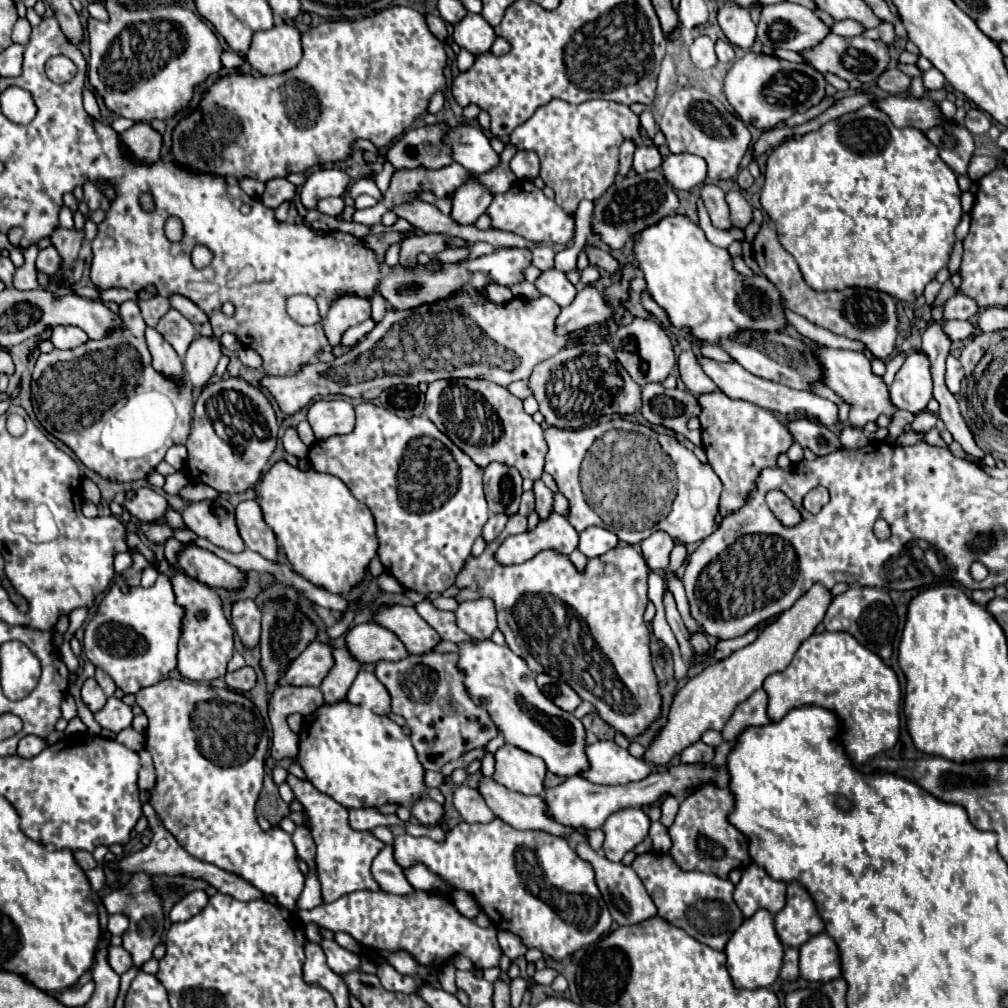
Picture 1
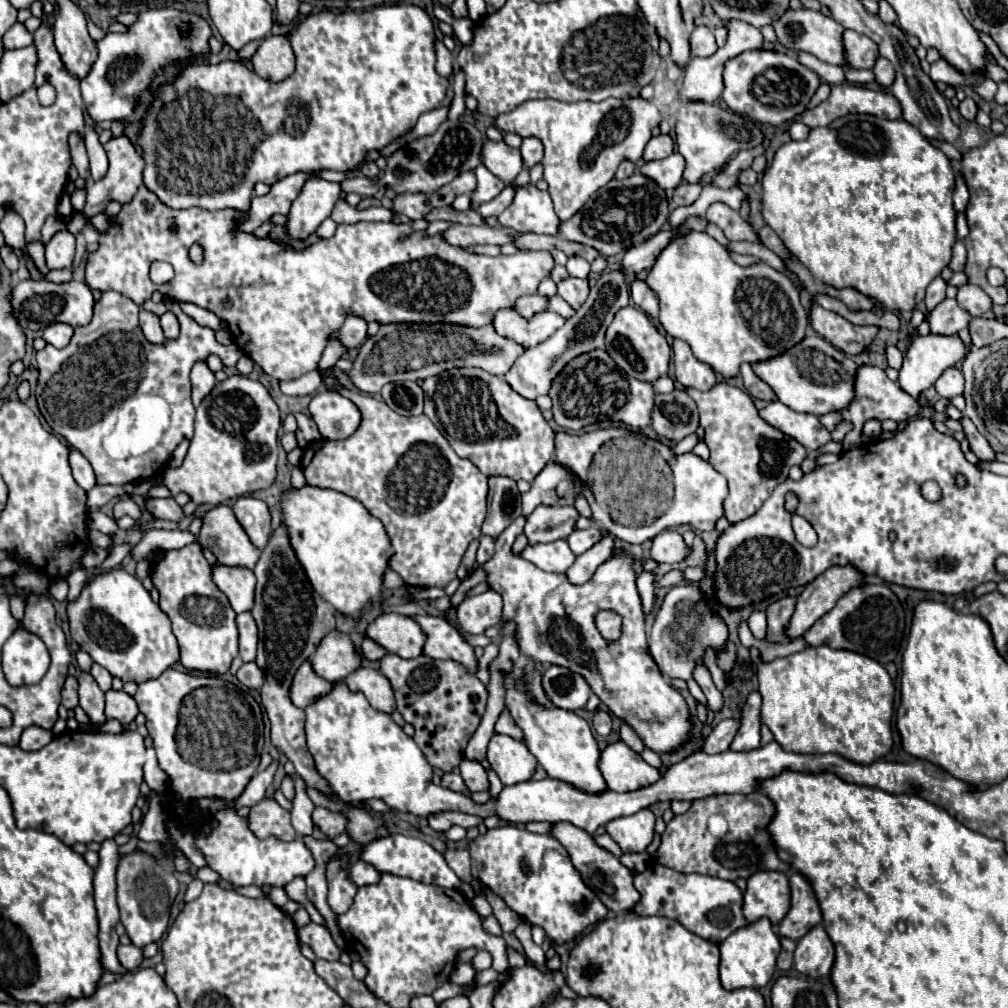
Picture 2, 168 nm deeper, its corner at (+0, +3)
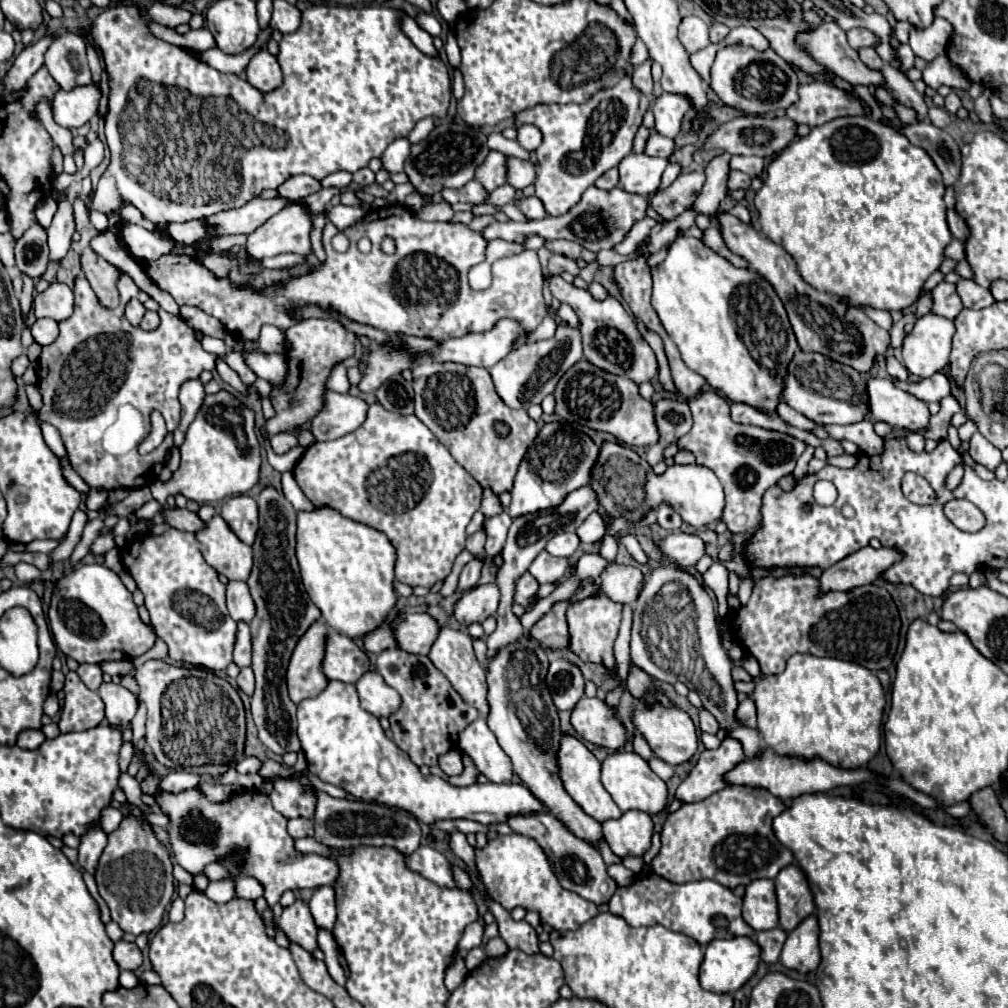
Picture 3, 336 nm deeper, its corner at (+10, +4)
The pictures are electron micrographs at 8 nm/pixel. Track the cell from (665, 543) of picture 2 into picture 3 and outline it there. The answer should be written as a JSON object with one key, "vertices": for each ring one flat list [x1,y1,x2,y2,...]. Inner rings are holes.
{"vertices":[[684,532,670,534,662,542,658,542,658,548,668,562,680,564,682,568,694,566,706,554,706,546,702,538,696,534,684,534]]}

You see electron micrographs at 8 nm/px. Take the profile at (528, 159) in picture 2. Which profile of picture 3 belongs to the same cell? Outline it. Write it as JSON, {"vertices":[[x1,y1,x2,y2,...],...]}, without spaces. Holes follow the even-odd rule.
{"vertices":[[522,124,518,128,518,142,522,144,522,148,532,152,532,150,536,150,540,146,542,132,538,132,538,128,534,128,532,124]]}

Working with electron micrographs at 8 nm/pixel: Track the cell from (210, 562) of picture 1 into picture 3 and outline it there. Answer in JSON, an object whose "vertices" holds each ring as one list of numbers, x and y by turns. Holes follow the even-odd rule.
{"vertices":[[228,582,228,612,236,622,246,622,254,618,254,600,246,582]]}

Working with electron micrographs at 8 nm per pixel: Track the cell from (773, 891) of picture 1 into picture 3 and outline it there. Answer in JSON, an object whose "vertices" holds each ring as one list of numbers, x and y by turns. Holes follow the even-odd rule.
{"vertices":[[754,880,744,894,744,920,756,932,778,926,778,902,772,880]]}

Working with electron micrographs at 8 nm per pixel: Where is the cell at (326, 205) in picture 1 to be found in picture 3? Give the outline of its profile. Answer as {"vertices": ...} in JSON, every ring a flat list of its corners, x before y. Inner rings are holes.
{"vertices":[[344,204,332,206,332,208,328,210,328,220,330,220,336,228,340,228,340,230,344,230,344,228,356,224,356,222,362,220,364,216,366,216,366,212,364,212,362,208,352,208,352,206,344,206]]}

